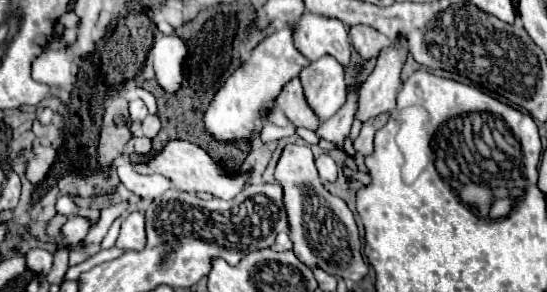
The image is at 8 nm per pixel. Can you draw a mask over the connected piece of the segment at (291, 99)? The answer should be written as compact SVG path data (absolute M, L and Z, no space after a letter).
M295 77L295 81L289 81L283 87L283 93L279 93L275 105L285 113L285 117L295 125L295 127L307 127L307 129L317 129L319 119L317 115L309 109L309 105L305 103L303 97L303 89L299 79Z

